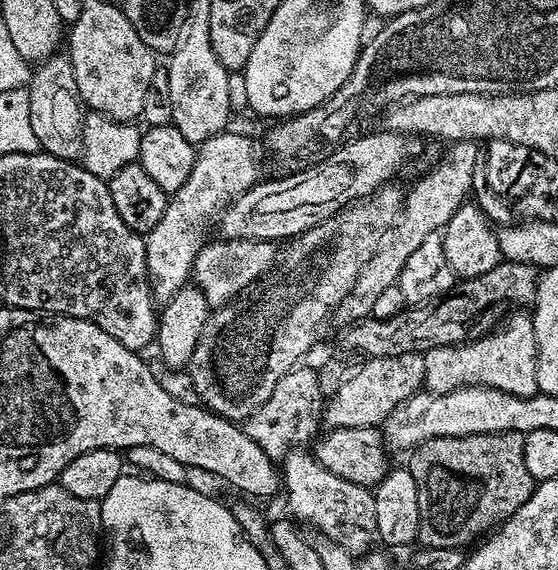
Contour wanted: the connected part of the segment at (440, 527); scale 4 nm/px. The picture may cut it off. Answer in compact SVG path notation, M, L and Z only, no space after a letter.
M518 432L431 438L411 451L409 458L412 459L406 462L406 469L414 476L414 484L418 484L416 542L421 547L464 548L467 542L475 543L481 536L499 527L515 510L522 508L522 504L530 500L534 489L530 472L526 472L524 435Z

